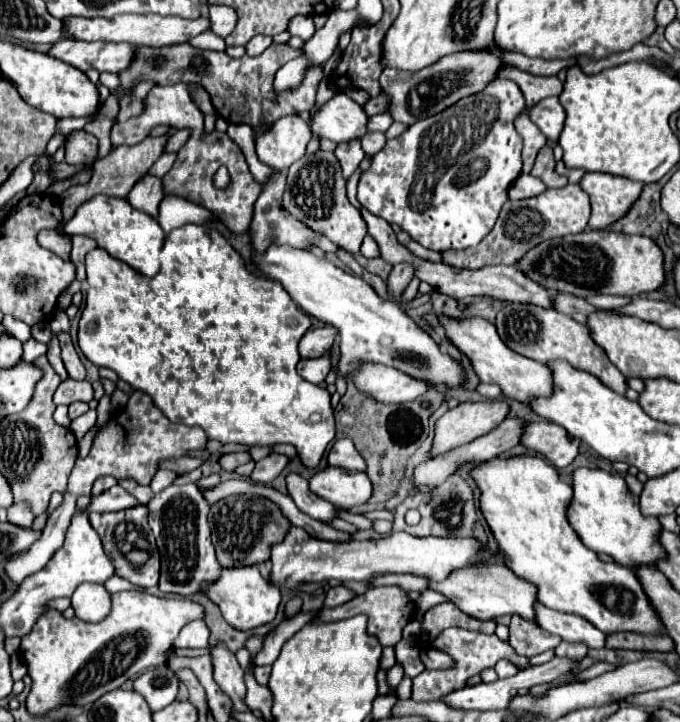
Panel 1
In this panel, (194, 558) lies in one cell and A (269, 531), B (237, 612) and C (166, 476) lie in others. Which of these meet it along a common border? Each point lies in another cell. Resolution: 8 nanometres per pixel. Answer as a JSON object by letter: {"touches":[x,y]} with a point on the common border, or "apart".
{"A":{"touches":[211,538]},"B":{"touches":[211,581]},"C":{"touches":[163,489]}}

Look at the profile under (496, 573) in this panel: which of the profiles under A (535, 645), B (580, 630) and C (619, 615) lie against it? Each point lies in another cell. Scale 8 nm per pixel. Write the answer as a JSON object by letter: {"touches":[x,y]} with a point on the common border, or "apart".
{"A":{"touches":[524,619]},"B":{"touches":[535,613]},"C":{"touches":[526,581]}}

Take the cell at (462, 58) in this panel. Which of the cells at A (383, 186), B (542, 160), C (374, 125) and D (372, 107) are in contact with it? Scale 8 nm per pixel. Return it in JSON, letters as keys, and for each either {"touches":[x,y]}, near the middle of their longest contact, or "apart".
{"A":{"touches":[453,103]},"B":"apart","C":{"touches":[390,116]},"D":{"touches":[387,100]}}

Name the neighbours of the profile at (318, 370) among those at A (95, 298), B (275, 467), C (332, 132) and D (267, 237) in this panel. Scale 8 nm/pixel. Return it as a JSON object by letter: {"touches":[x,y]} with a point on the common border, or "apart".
{"A":{"touches":[302,376]},"B":"apart","C":"apart","D":"apart"}

